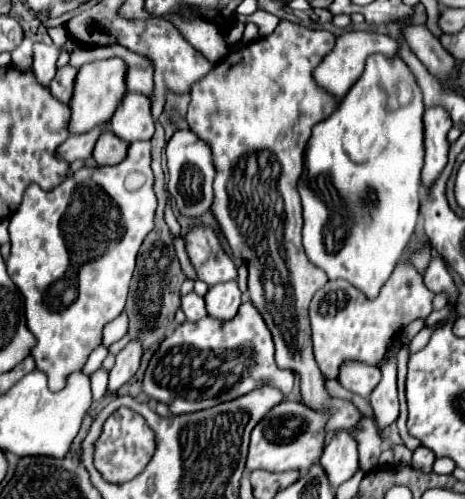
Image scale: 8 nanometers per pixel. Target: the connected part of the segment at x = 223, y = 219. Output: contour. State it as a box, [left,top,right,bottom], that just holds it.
[187,21,363,431]

